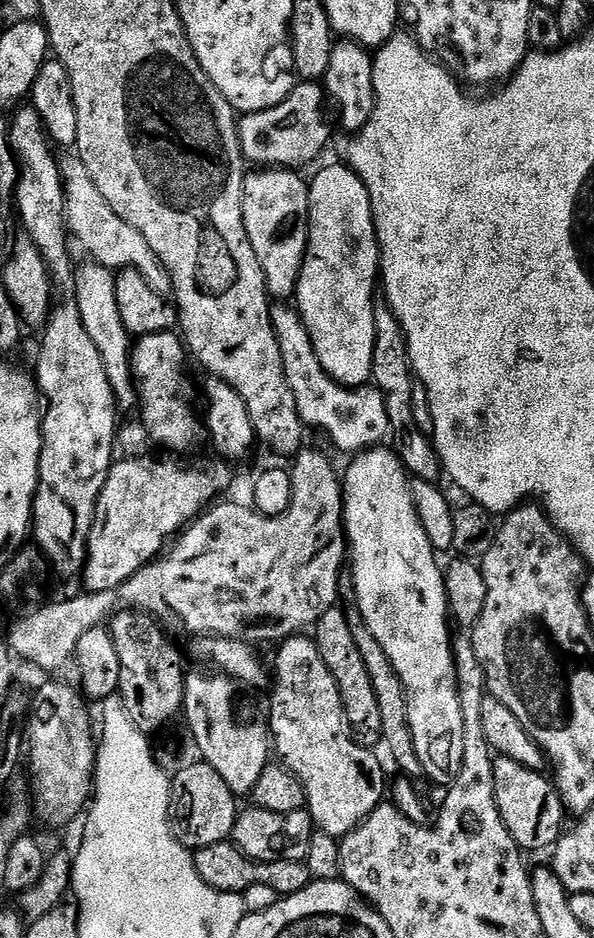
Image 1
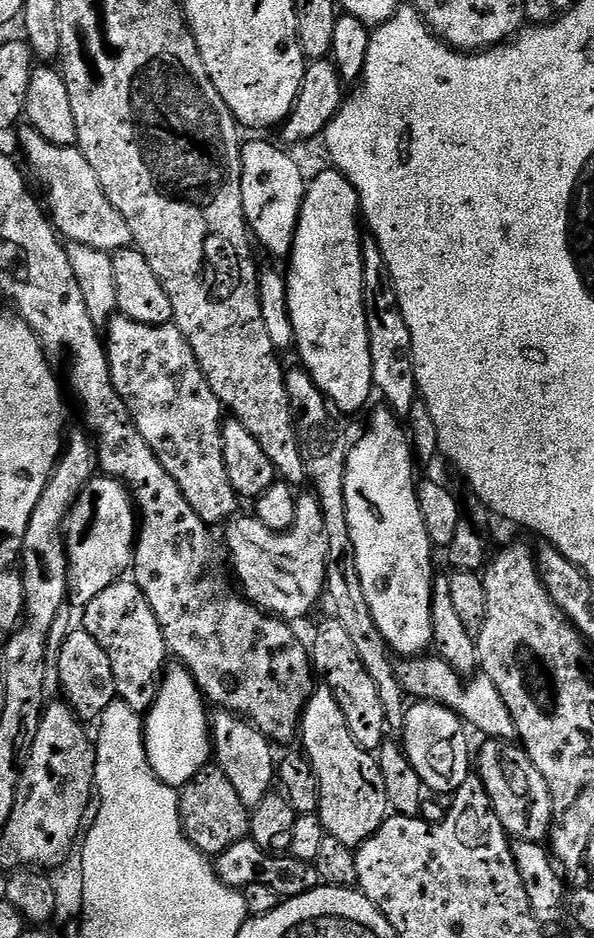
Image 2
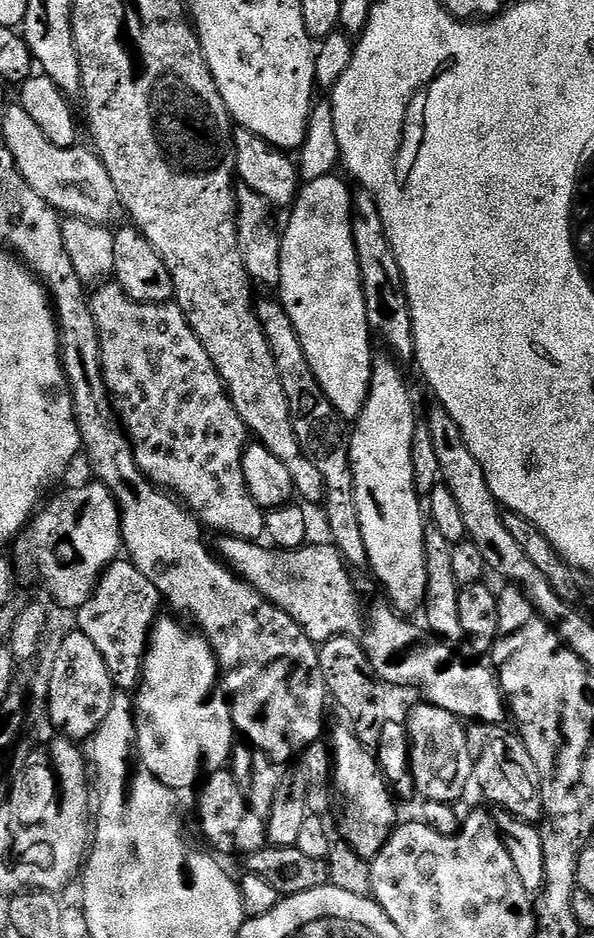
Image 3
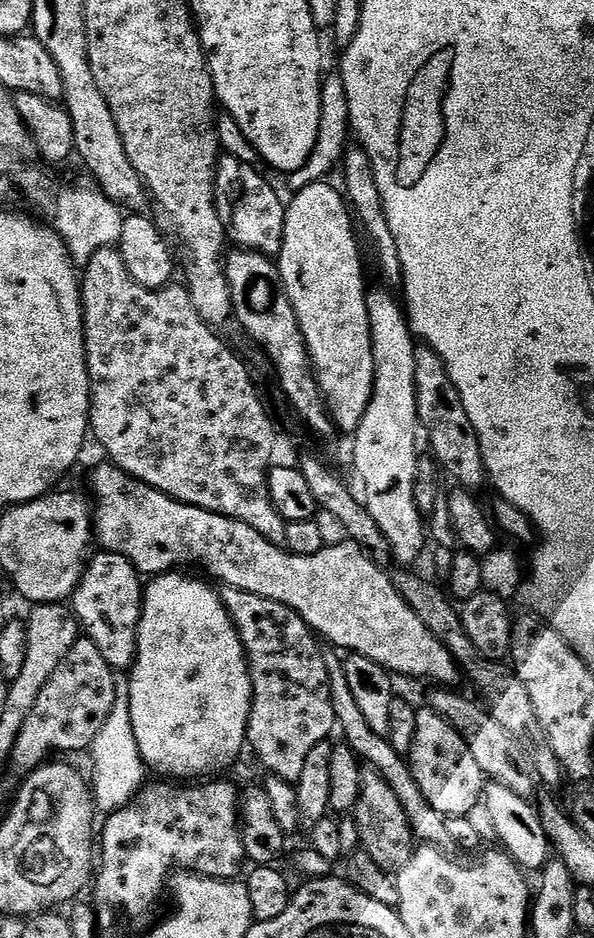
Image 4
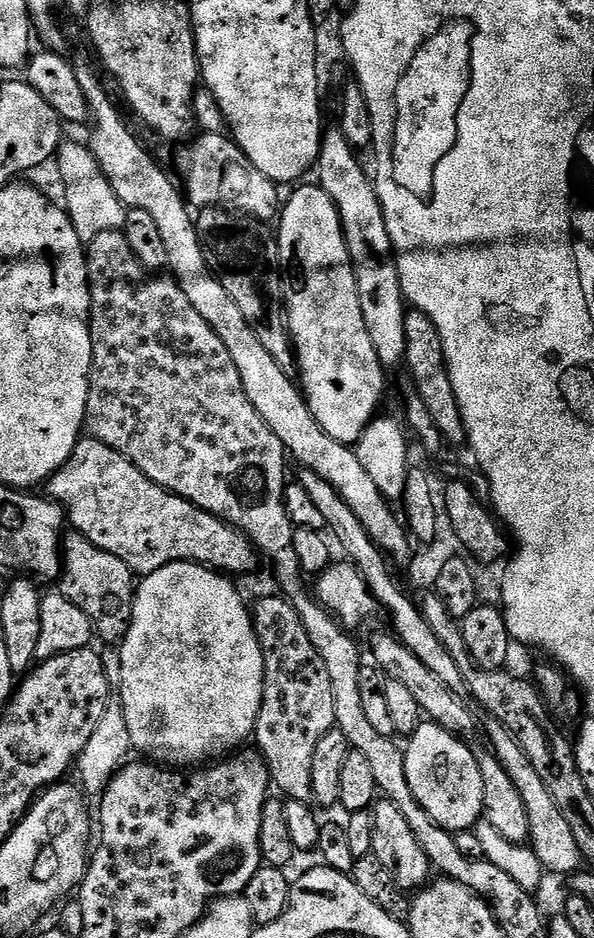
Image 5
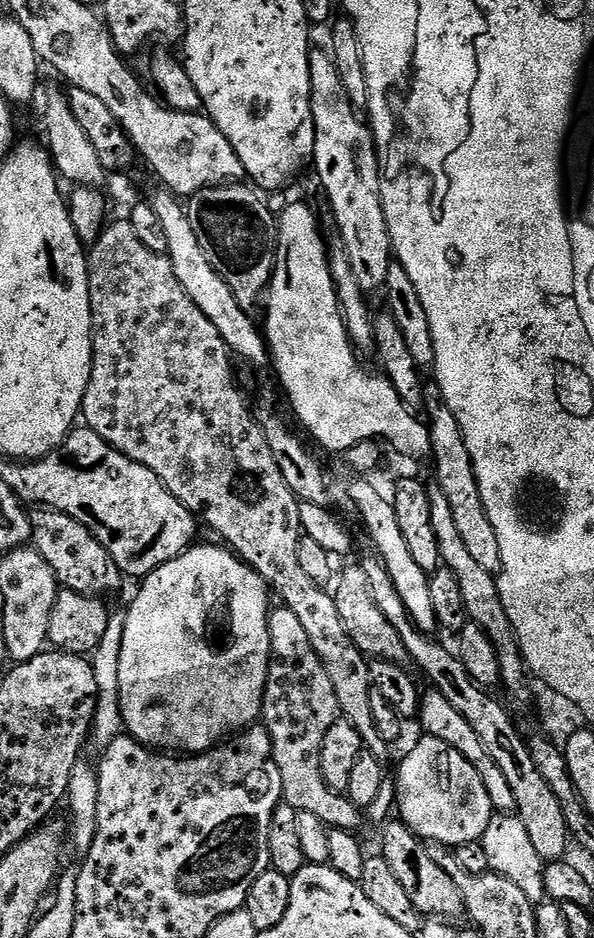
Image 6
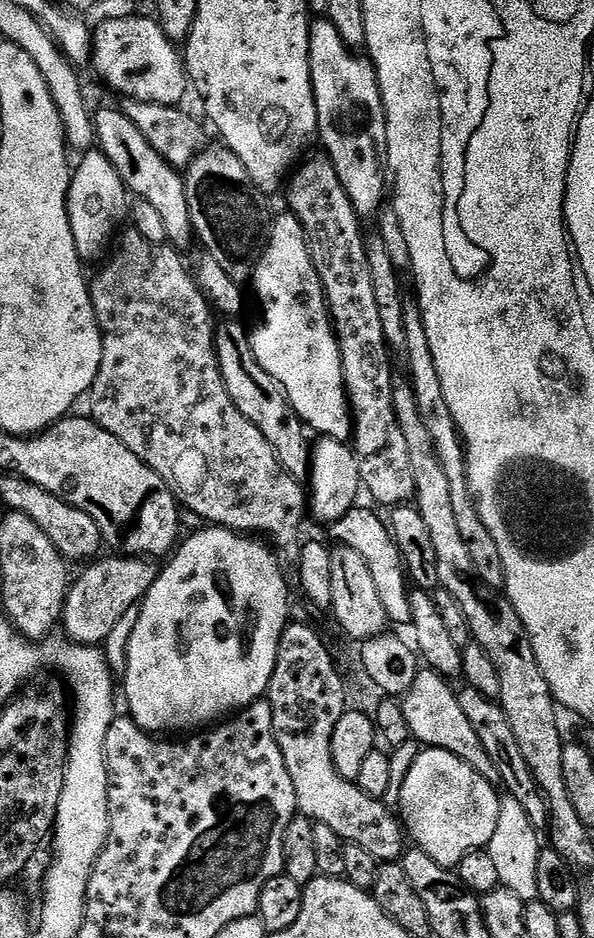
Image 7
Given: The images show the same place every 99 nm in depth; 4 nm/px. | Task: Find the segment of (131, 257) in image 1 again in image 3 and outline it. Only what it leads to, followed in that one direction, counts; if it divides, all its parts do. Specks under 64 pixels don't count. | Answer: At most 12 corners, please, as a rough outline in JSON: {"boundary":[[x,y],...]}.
{"boundary":[[19,104],[2,116],[30,190],[65,217],[121,223],[95,151],[54,146]]}

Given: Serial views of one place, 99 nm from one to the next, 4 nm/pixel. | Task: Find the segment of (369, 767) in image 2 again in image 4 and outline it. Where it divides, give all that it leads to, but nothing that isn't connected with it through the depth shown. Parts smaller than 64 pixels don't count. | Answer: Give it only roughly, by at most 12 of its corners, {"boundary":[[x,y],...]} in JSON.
{"boundary":[[374,771],[360,778],[359,847],[399,870],[414,851],[402,802]]}

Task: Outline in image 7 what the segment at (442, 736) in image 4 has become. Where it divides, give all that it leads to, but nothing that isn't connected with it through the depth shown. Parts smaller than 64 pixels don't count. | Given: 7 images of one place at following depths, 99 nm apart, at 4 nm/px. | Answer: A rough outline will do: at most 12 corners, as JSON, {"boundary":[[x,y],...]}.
{"boundary":[[425,747],[398,816],[452,870],[494,837],[502,797],[462,758]]}

